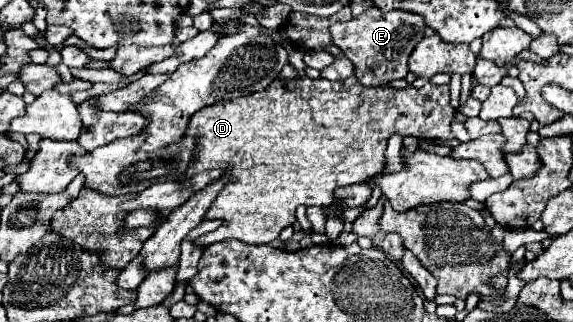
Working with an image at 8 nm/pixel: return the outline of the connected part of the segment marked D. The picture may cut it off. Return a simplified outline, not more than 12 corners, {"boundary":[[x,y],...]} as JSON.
{"boundary":[[299,75],[189,121],[235,177],[199,237],[271,243],[299,205],[455,139],[449,87]]}

